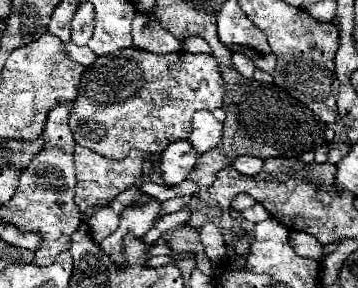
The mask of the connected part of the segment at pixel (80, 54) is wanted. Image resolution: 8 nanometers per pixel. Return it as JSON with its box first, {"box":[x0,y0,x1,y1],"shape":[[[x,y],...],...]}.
{"box":[65,41,97,67],"shape":[[[71,41],[65,45],[65,51],[67,51],[77,63],[81,63],[81,65],[85,65],[85,67],[91,67],[93,61],[97,59],[97,55],[91,53],[89,47],[77,47],[77,45],[73,45]]]}

